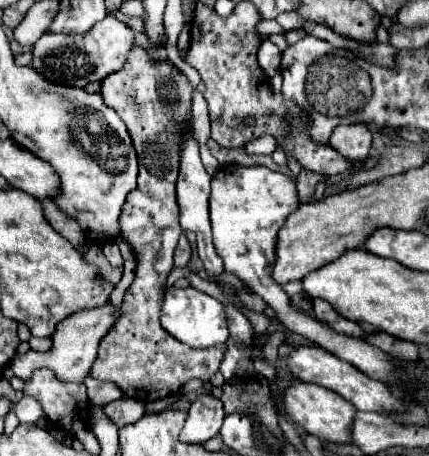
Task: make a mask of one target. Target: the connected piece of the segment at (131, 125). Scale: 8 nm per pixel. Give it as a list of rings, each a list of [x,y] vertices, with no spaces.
[[[132,46],[124,68],[108,74],[100,84],[104,104],[118,112],[138,154],[138,188],[128,194],[120,214],[122,238],[130,242],[138,258],[138,268],[132,286],[126,290],[122,316],[102,338],[90,376],[114,382],[126,398],[134,398],[138,402],[166,398],[194,378],[208,382],[212,374],[218,372],[228,348],[226,344],[190,348],[160,326],[160,306],[166,290],[164,282],[174,266],[172,256],[182,234],[176,202],[176,178],[180,170],[182,132],[192,122],[192,92],[192,84],[172,62],[166,60],[154,64],[148,52],[140,46]]]

